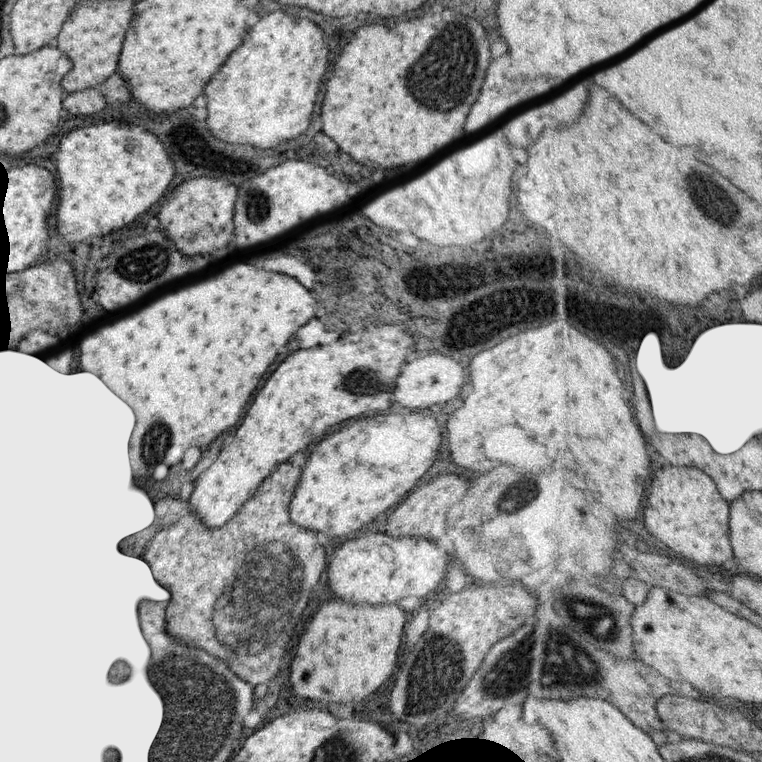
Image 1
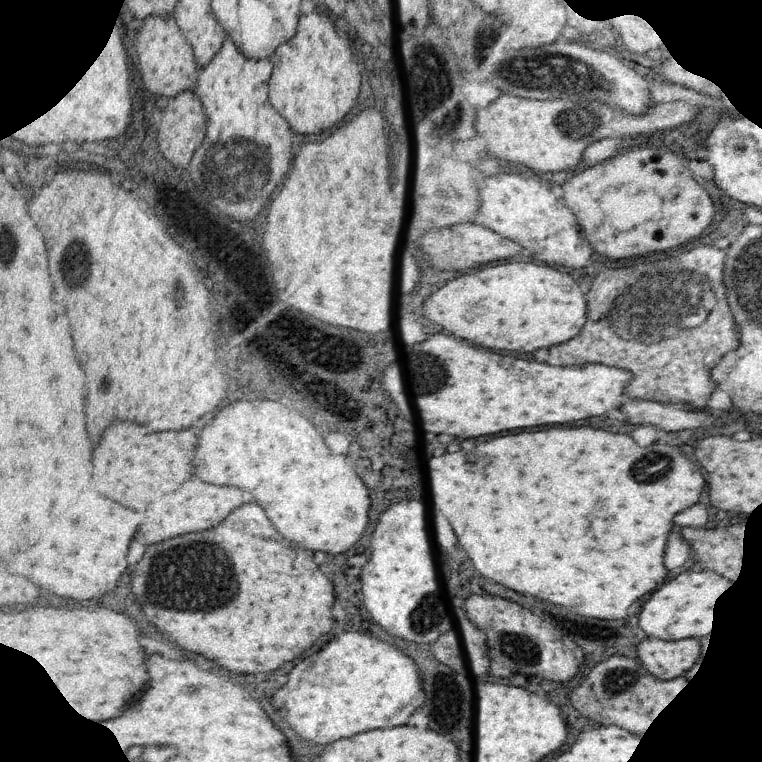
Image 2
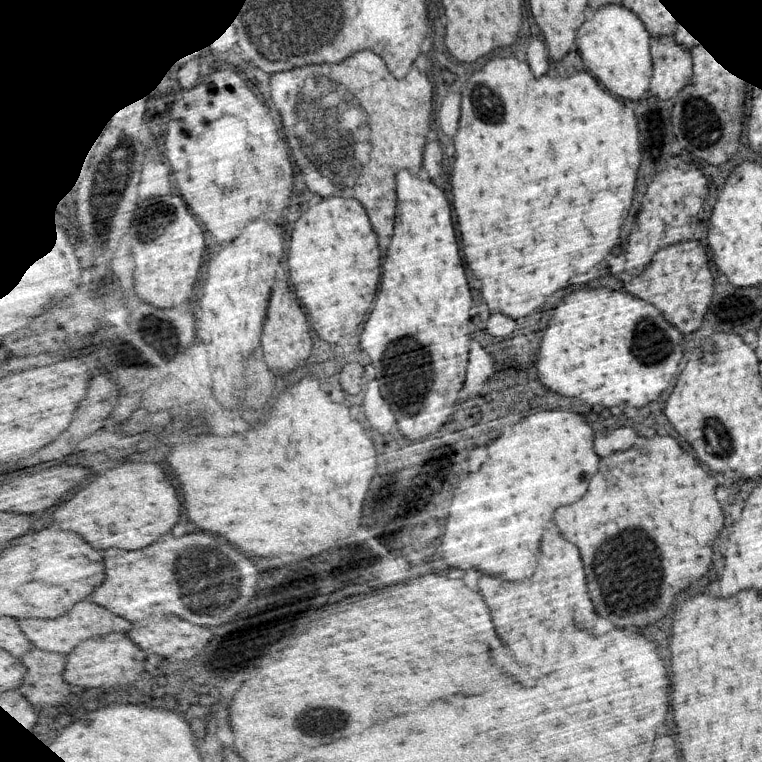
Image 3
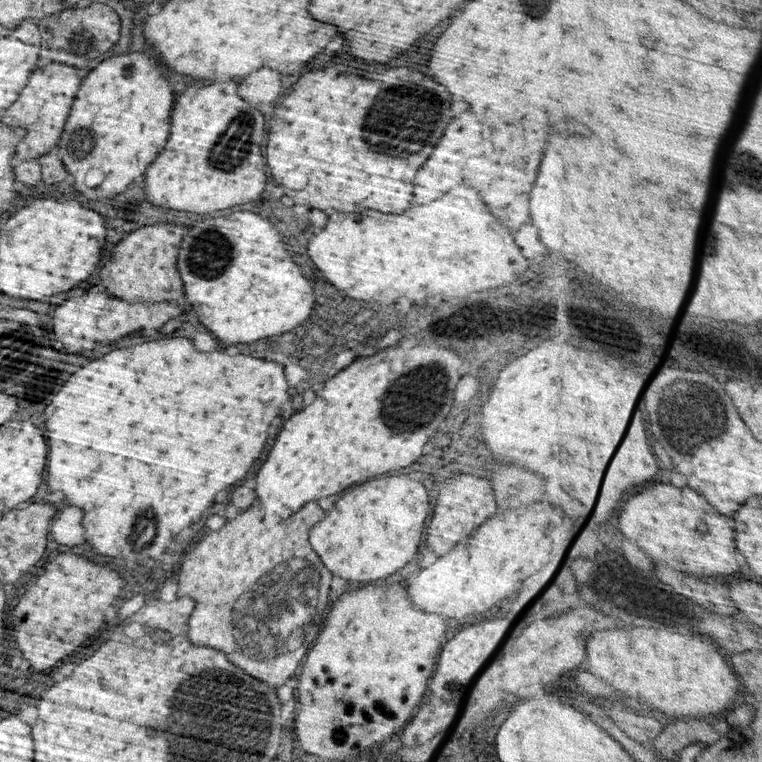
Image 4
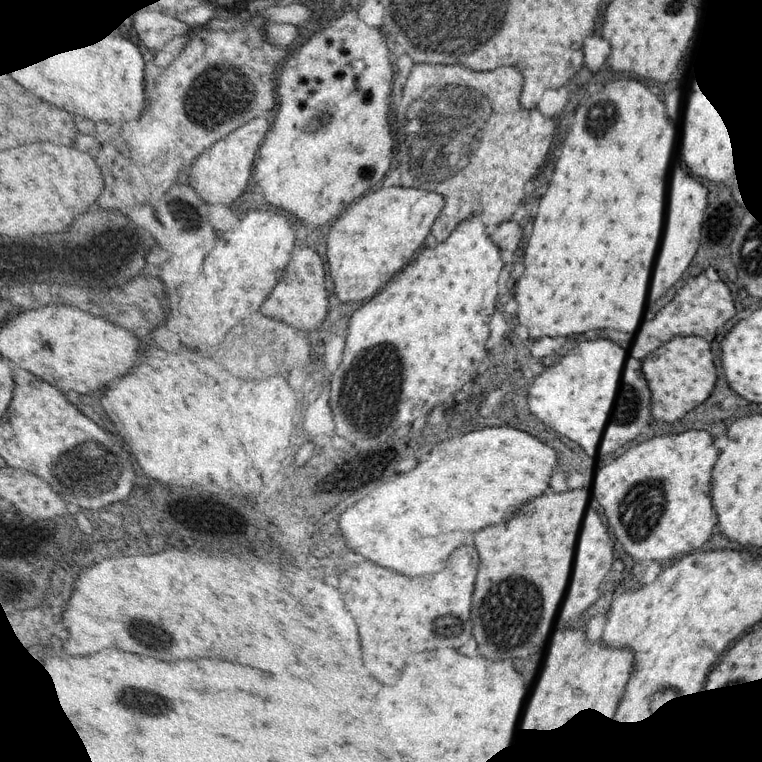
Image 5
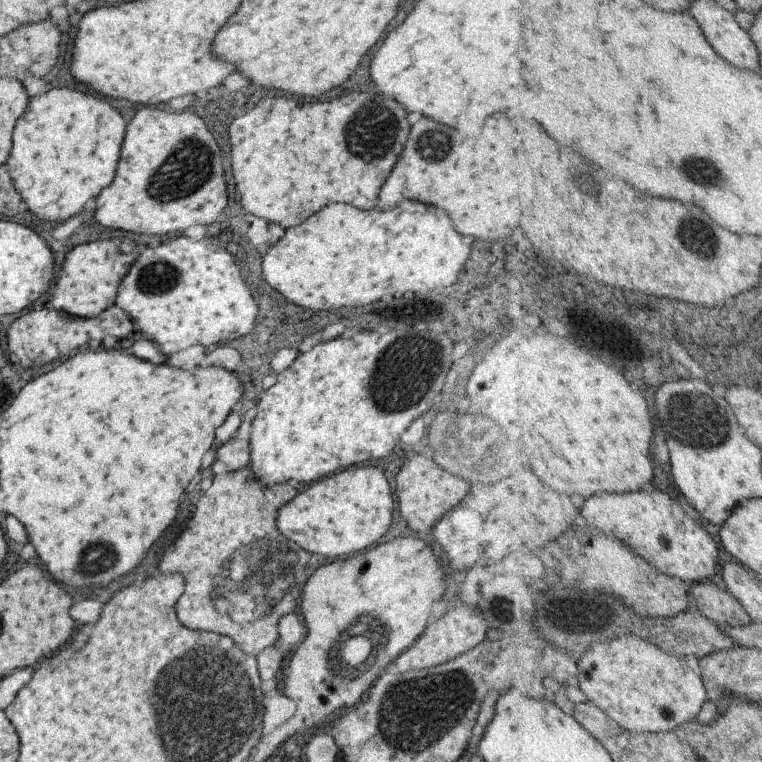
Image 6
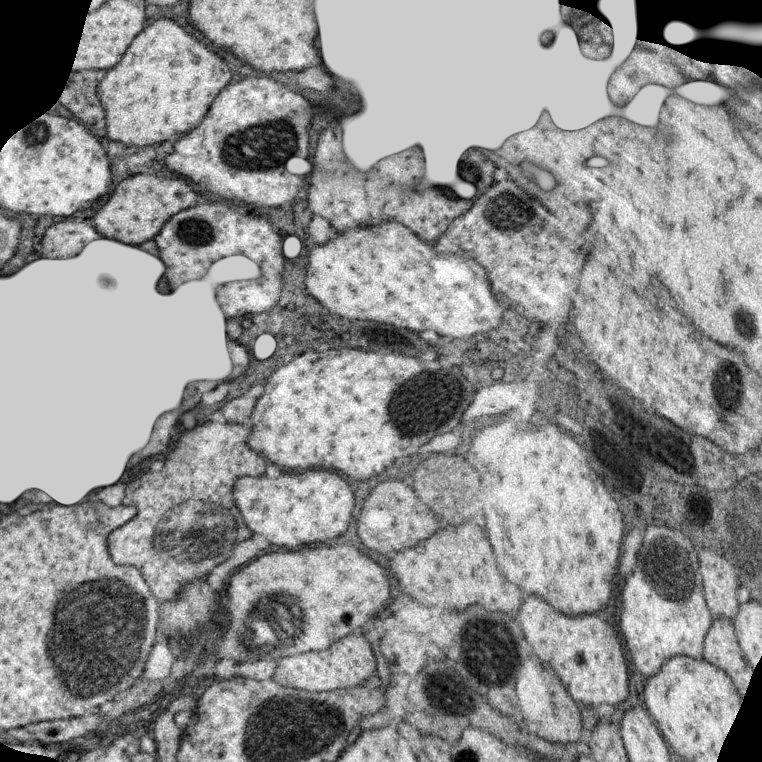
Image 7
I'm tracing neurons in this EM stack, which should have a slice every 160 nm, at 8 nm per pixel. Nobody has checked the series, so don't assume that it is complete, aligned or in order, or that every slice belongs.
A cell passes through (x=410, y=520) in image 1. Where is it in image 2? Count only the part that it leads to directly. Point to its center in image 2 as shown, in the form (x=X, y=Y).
(x=461, y=247)

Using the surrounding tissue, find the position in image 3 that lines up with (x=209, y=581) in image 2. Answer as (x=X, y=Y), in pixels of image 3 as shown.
(x=632, y=567)

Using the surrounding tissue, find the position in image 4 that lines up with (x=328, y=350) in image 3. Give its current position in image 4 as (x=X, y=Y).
(x=438, y=483)

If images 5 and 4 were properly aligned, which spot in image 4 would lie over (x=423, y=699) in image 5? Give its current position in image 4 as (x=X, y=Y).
(x=514, y=87)

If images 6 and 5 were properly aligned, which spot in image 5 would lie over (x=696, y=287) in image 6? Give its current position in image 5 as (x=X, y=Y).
(x=125, y=594)

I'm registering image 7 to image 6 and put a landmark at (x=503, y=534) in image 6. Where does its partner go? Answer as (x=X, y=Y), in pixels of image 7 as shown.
(x=430, y=593)

